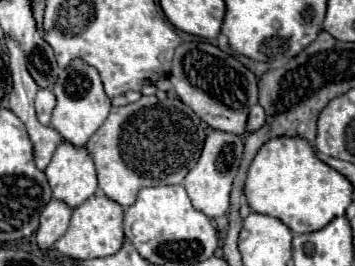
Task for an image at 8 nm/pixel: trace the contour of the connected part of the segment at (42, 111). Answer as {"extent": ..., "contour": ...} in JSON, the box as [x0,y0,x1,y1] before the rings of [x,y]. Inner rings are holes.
{"extent":[36,90,56,126],"contour":[[[38,90],[36,94],[36,114],[38,114],[38,120],[48,126],[50,124],[50,116],[52,116],[52,110],[56,106],[56,100],[54,100],[54,94],[52,90]]]}

